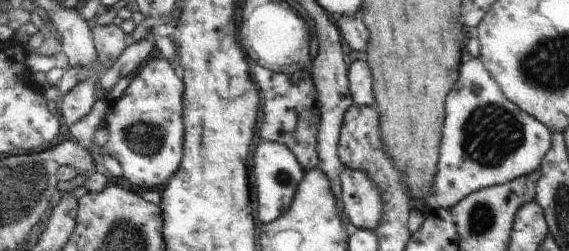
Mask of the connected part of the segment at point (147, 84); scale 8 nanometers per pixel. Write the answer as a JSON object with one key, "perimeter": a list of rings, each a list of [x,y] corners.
{"perimeter":[[[154,57],[141,66],[139,74],[127,86],[125,94],[119,100],[109,102],[103,122],[109,132],[109,140],[103,151],[111,155],[123,168],[123,177],[141,188],[163,186],[179,168],[181,146],[183,146],[183,82],[171,68],[171,62],[165,58]]]}

